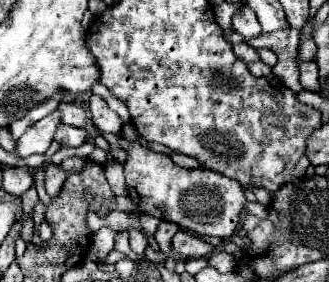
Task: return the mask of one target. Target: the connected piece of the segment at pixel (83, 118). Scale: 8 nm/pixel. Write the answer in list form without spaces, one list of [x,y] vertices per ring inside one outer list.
[[[61,102],[59,104],[59,110],[63,112],[63,118],[61,118],[63,124],[79,126],[79,128],[85,128],[87,126],[87,112],[81,106],[69,104],[69,102]]]

